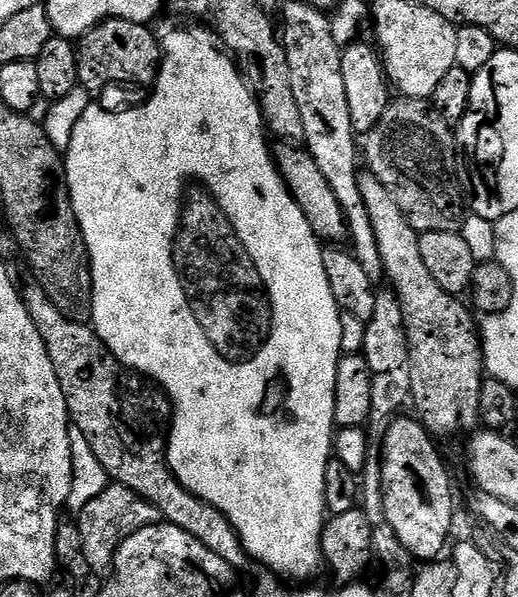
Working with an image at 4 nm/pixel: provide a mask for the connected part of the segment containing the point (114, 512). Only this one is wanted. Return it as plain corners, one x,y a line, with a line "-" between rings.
110,483
109,487
103,490
103,494
99,494
99,498
91,498
91,502
83,506
75,523
82,534
84,557
94,573
101,574
104,568
106,571
112,565
115,554
124,540
147,526
162,523
162,520
161,511
151,506
151,502
139,498
135,490
127,490
127,486
122,484

